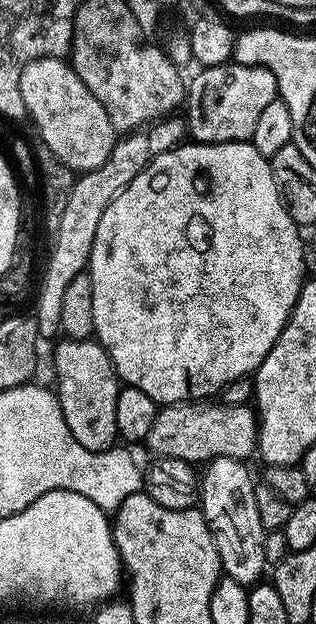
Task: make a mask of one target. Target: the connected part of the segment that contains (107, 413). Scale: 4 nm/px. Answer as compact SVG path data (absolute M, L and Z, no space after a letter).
M61 339L57 350L53 353L53 369L57 372L55 392L63 415L67 419L67 427L83 447L101 453L118 440L117 400L122 382L113 366L113 360L107 355L100 341L90 339L75 341Z

